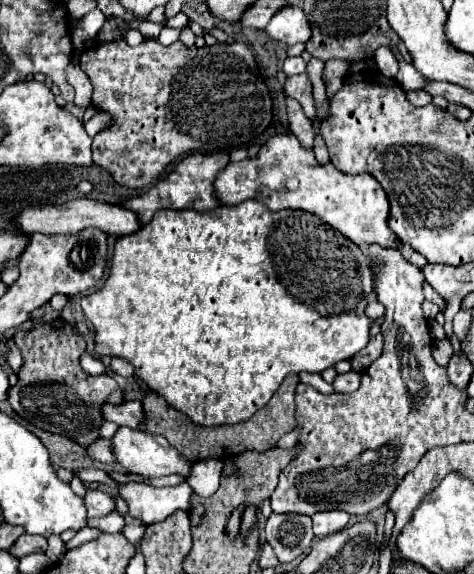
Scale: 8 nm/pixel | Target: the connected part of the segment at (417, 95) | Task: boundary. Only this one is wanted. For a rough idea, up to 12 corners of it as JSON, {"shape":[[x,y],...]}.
{"shape":[[408,90],[406,98],[414,106],[426,106],[432,96],[424,90]]}

